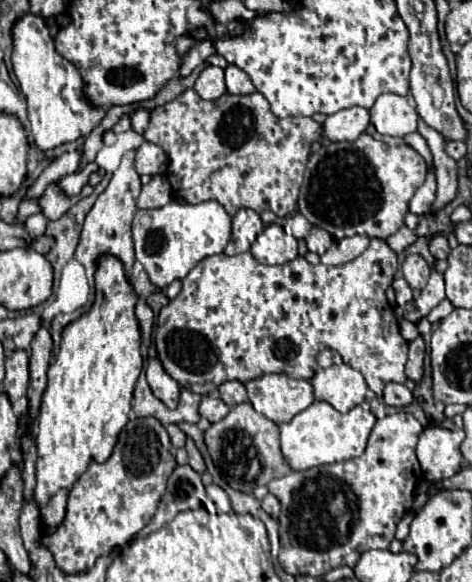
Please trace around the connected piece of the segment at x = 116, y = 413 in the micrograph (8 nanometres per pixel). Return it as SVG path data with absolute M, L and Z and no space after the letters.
M100 255L96 259L96 295L92 307L80 315L76 321L68 323L62 331L60 349L54 361L48 367L48 383L42 395L40 413L38 413L36 431L36 447L38 463L36 463L36 493L34 501L40 507L40 513L46 521L46 531L58 527L66 513L68 491L76 483L76 479L86 471L90 461L104 463L118 439L118 433L128 423L128 413L132 409L132 391L134 383L142 371L142 333L138 325L138 317L134 313L136 293L128 275L124 273L124 263L114 255Z

